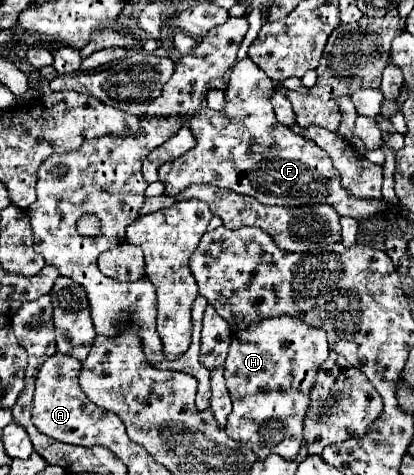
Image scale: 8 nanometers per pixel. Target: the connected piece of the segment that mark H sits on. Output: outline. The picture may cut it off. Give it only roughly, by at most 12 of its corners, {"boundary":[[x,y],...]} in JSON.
{"boundary":[[286,314],[234,332],[226,434],[296,458],[324,328]]}

